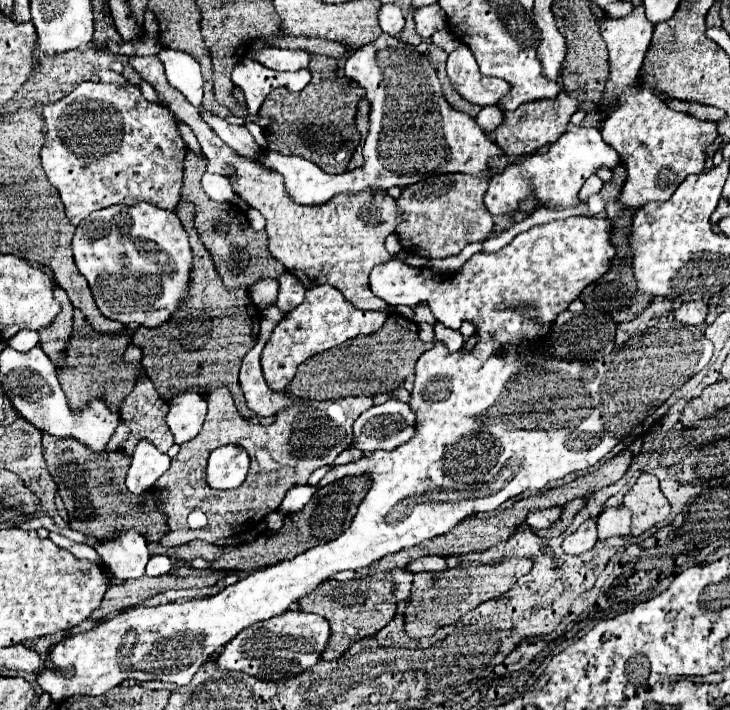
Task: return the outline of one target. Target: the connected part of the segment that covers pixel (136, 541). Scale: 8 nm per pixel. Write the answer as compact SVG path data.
M124 530L114 538L106 538L94 544L102 564L122 580L140 578L150 560L146 538L136 530Z

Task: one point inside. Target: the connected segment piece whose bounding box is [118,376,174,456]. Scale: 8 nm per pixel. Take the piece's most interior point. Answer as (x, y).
(144, 411)

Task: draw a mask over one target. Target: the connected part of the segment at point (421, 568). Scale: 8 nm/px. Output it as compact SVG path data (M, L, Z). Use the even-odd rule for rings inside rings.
M422 556L420 560L412 560L408 564L410 572L444 572L446 560L442 556Z

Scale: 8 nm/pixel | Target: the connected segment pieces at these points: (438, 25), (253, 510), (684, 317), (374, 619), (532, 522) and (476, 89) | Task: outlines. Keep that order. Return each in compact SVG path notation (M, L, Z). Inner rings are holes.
M430 4L430 6L422 6L416 10L416 30L418 34L428 42L430 36L438 30L448 28L448 20L444 16L444 10L440 10L440 4Z
M224 386L210 392L206 400L208 400L208 416L206 416L202 432L194 440L180 446L180 452L178 452L178 456L172 458L172 466L168 468L168 472L164 472L154 484L154 488L156 488L154 500L156 500L156 506L160 508L160 512L164 512L166 526L168 526L168 532L160 540L164 546L182 546L192 540L206 540L206 542L214 544L214 542L220 542L228 536L236 536L236 534L256 526L264 518L264 514L278 510L280 502L284 500L284 496L290 488L306 484L314 470L318 470L322 466L330 466L340 452L344 452L346 448L352 446L354 420L366 408L370 408L374 404L370 396L348 396L348 398L336 398L336 400L324 400L324 402L292 396L292 406L288 406L288 410L284 410L284 412L278 412L276 420L272 424L262 426L262 424L254 424L238 414L234 400L232 400L228 388L224 388ZM220 444L238 444L250 456L248 476L242 482L242 486L238 486L234 490L214 490L206 484L208 456Z
M694 300L694 302L684 302L678 310L674 310L674 318L684 322L684 324L702 324L708 312L708 304L704 300Z
M358 578L348 582L326 580L324 584L320 584L320 588L304 596L304 600L298 600L298 610L320 614L330 622L330 640L322 652L322 658L336 660L348 650L350 644L354 644L364 636L374 636L394 618L396 614L394 582L372 580L372 578Z
M554 506L544 510L536 510L530 513L526 519L526 525L530 529L546 529L554 524L561 514L562 508Z
M460 44L454 52L448 54L446 70L458 94L480 106L498 104L498 100L510 90L508 82L482 76L472 52L464 44Z

